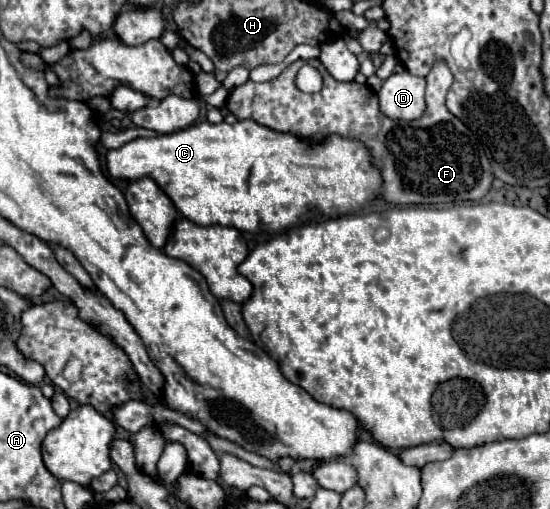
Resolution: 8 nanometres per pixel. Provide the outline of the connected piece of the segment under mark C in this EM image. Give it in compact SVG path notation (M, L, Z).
M245 119L245 121L237 121L235 125L229 125L229 123L197 123L197 125L191 125L183 131L177 131L177 133L171 133L171 135L159 135L159 137L139 137L139 139L133 139L129 143L125 143L123 147L119 149L111 149L107 153L107 167L109 167L109 173L111 177L117 177L117 179L141 179L141 177L151 177L173 201L173 205L193 223L197 225L223 225L223 227L235 227L239 231L247 231L247 233L277 233L277 231L283 231L291 225L297 225L301 221L311 221L315 217L339 217L339 215L349 215L349 213L355 213L355 211L361 211L365 207L365 201L375 201L379 199L379 189L381 189L381 183L383 179L379 177L379 169L375 169L375 165L371 165L371 149L367 149L367 145L363 145L361 141L355 141L355 139L347 139L347 137L341 137L341 135L329 135L325 137L323 141L313 141L313 139L303 139L299 135L293 135L293 133L279 133L275 129L269 129L265 125L259 125L251 119Z

